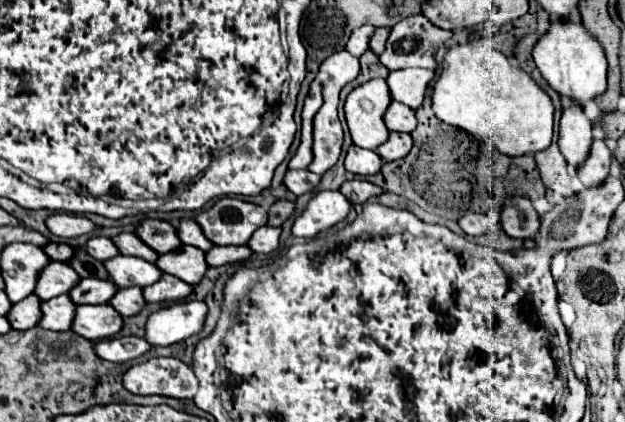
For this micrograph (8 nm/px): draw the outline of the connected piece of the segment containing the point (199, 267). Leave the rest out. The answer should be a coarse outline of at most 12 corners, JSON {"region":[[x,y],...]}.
{"region":[[183,245],[157,267],[191,285],[209,269],[201,249]]}

